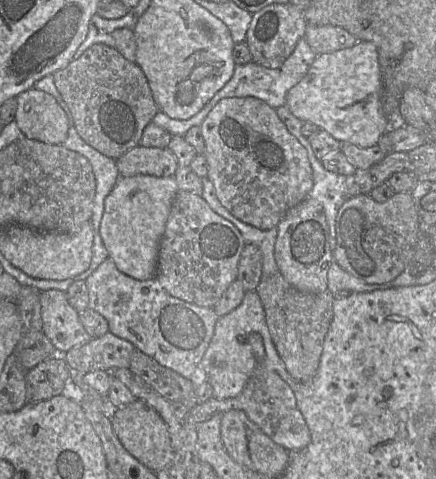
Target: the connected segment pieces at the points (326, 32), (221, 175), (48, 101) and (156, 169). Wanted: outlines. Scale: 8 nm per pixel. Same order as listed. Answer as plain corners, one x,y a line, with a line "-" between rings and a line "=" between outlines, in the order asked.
307,24
305,39
317,55
350,48
357,43
357,38
347,30
332,25
=
230,97
220,100
209,112
201,124
202,136
205,142
205,157
208,162
208,178
213,183
217,198
224,208
226,208
237,219
250,224
260,230
269,230
277,227
280,220
286,213
309,197
313,188
313,171
308,158
306,148
293,136
286,125
280,120
276,112
277,109
270,107
265,101
255,97
=
30,88
16,97
15,121
26,138
62,145
68,133
68,118
55,98
=
137,145
116,160
121,177
138,174
156,177
175,175
178,162
168,148
143,147

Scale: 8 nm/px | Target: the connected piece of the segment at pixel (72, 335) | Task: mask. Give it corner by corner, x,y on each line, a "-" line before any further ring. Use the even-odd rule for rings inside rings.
41,291
40,303
42,332
57,352
66,352
91,339
79,321
78,311
69,304
64,291

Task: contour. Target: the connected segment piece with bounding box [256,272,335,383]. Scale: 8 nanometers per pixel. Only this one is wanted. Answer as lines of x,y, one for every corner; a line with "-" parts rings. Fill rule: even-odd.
280,272
262,277
256,292
265,310
273,343
288,373
299,382
311,381
319,368
325,336
333,319
335,295
329,290
320,293
300,291
289,284

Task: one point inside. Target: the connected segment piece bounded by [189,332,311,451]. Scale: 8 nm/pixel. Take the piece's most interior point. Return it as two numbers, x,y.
268,400

